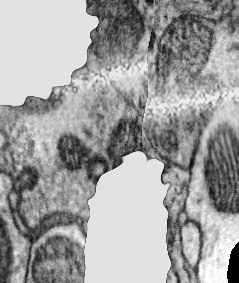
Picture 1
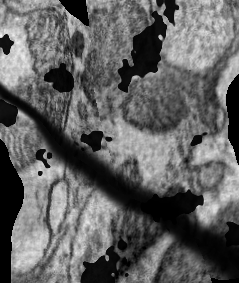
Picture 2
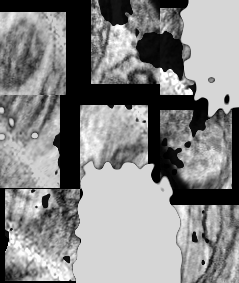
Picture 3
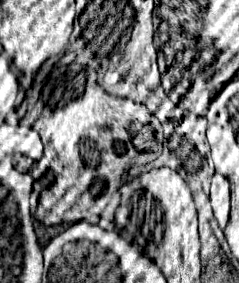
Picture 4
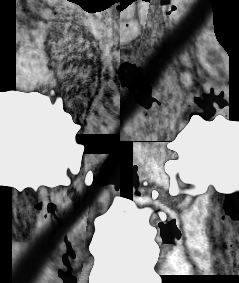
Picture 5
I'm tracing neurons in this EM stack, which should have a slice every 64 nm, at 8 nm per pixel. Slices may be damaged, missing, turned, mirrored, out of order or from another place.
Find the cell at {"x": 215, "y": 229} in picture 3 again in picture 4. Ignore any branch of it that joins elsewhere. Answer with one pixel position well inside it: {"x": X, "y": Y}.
{"x": 219, "y": 194}

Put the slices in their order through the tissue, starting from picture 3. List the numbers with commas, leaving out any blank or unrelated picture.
3, 5, 1, 2, 4

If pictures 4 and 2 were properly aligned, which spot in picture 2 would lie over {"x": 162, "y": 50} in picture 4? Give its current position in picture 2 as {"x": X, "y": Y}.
{"x": 64, "y": 99}

